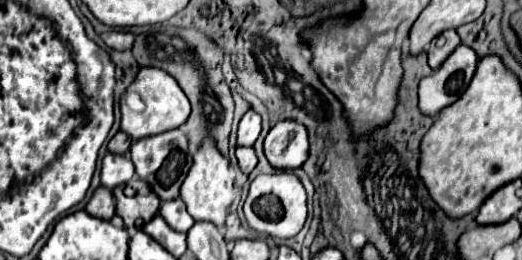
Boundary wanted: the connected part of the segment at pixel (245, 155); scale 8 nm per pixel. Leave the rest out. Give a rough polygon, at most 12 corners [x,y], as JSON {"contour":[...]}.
{"contour":[[238,147],[236,157],[242,173],[256,167],[254,147]]}

